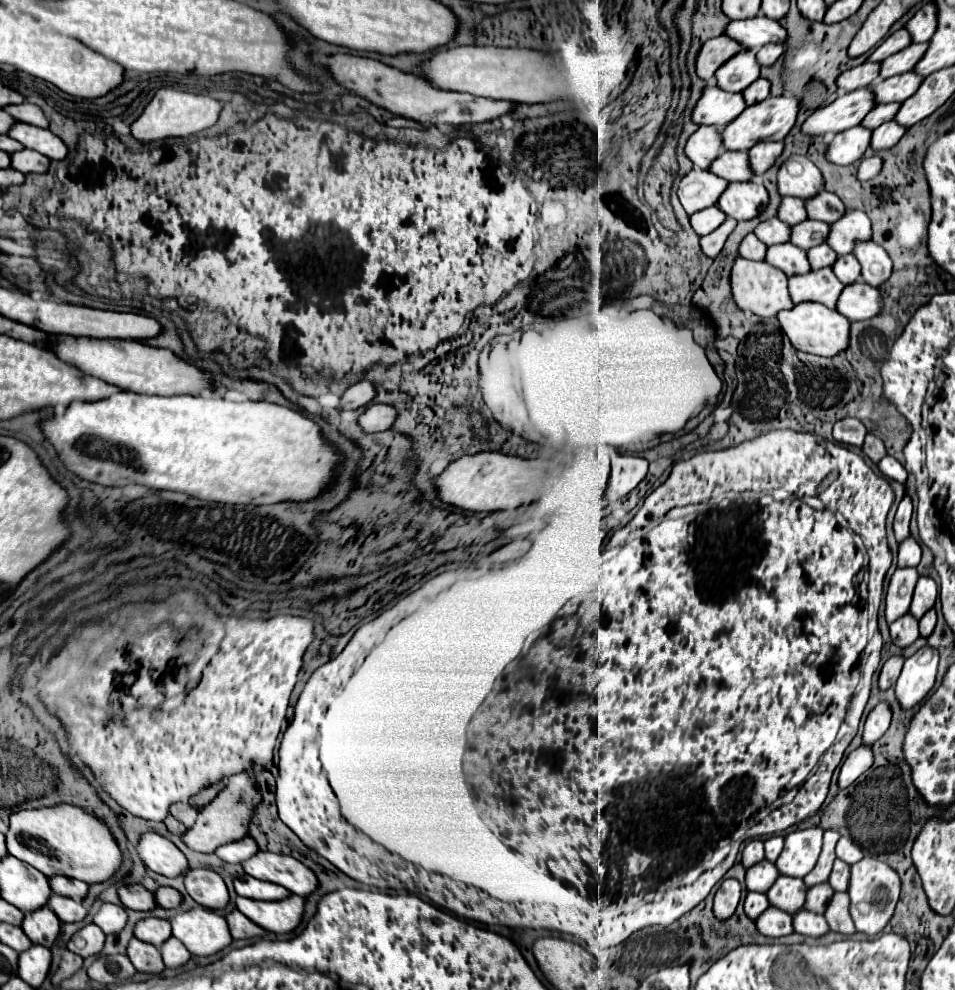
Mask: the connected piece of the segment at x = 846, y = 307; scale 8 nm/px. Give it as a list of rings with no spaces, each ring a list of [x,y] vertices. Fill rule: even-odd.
[[[854,282],[844,286],[836,310],[846,316],[848,320],[868,320],[880,312],[882,296],[876,288],[868,286],[866,282]]]

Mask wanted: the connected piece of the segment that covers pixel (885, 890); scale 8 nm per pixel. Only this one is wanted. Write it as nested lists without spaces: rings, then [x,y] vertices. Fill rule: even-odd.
[[[866,856],[860,862],[852,864],[850,872],[852,872],[850,874],[850,888],[848,888],[850,916],[852,916],[858,932],[866,932],[868,936],[874,936],[886,926],[886,922],[894,914],[894,906],[900,896],[900,878],[886,862],[880,862],[872,856]]]

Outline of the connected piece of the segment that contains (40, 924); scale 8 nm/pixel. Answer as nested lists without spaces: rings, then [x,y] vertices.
[[[44,906],[44,908],[38,908],[38,910],[28,912],[28,914],[24,916],[22,930],[24,930],[24,934],[26,934],[34,944],[40,944],[40,946],[50,948],[52,942],[54,942],[56,936],[58,936],[60,920],[56,918],[56,914],[54,914],[48,906]]]

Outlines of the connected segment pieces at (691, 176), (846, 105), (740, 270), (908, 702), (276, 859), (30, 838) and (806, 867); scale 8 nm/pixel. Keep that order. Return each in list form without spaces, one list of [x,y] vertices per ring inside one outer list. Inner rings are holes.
[[[694,168],[680,180],[678,198],[686,214],[692,216],[694,212],[716,204],[716,198],[720,198],[726,186],[728,182],[724,182],[724,178],[716,178],[714,174],[708,174],[706,170]]]
[[[866,88],[842,94],[832,104],[816,108],[802,122],[800,132],[804,136],[830,136],[844,132],[852,126],[858,126],[864,114],[872,110],[872,106],[874,106],[872,94]]]
[[[736,258],[732,272],[730,272],[730,288],[732,288],[732,298],[740,310],[748,310],[758,316],[774,316],[778,310],[792,308],[792,300],[788,294],[786,286],[786,274],[766,262],[756,262],[756,260],[746,260],[746,258]]]
[[[924,646],[904,662],[902,674],[894,686],[896,700],[902,710],[910,710],[920,704],[936,684],[938,674],[938,650]]]
[[[258,852],[252,858],[244,860],[242,868],[246,874],[258,880],[280,884],[298,896],[306,896],[316,888],[316,876],[312,874],[312,870],[284,854]]]
[[[68,804],[14,812],[6,832],[6,846],[8,854],[34,866],[46,876],[62,874],[86,884],[108,880],[118,870],[122,860],[122,854],[118,846],[114,846],[114,838],[110,836],[106,824],[92,818],[82,808]]]
[[[822,828],[794,830],[784,840],[784,850],[776,860],[780,874],[804,878],[816,864],[822,848]]]

